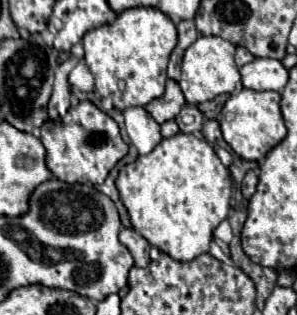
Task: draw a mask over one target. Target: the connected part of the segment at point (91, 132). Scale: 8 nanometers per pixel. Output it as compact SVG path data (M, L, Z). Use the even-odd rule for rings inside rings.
M83 101L79 103L75 109L71 107L69 113L61 119L61 121L45 121L41 127L41 143L47 149L47 167L53 171L53 175L65 183L93 183L93 185L101 185L109 171L127 155L127 143L121 139L119 135L119 127L117 123L105 115L103 111L99 111L91 101Z

